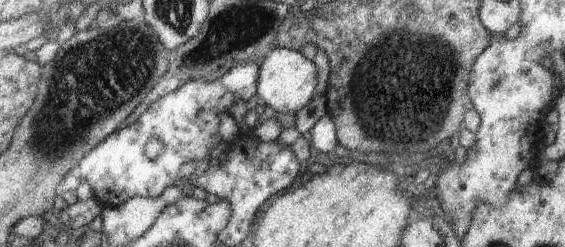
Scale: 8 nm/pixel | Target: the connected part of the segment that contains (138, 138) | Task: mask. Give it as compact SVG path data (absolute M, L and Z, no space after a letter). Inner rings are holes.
M261 62L242 64L241 67L229 72L224 79L214 80L214 82L208 82L208 80L189 82L180 90L161 98L158 102L151 102L149 109L144 111L138 122L115 132L80 162L81 178L94 186L96 197L104 207L120 206L136 196L160 198L172 184L182 181L182 177L179 178L178 176L180 176L184 164L190 161L198 161L204 166L210 161L210 154L213 152L210 153L209 150L214 150L214 144L216 144L215 148L218 148L223 141L219 133L221 112L232 115L230 108L234 106L234 103L244 101L252 106L259 100L260 70L262 70ZM154 138L164 140L166 150L160 158L150 160L146 154L146 144Z

